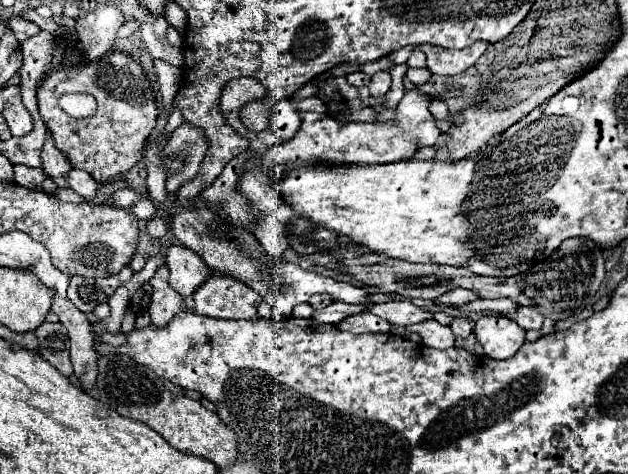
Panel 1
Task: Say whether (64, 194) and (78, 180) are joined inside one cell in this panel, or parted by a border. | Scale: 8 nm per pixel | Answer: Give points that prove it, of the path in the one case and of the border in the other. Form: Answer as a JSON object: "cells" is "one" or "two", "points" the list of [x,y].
{"cells":"two","points":[[65,185],[72,188],[76,193],[78,193],[78,195],[81,195],[85,199],[85,202]]}

